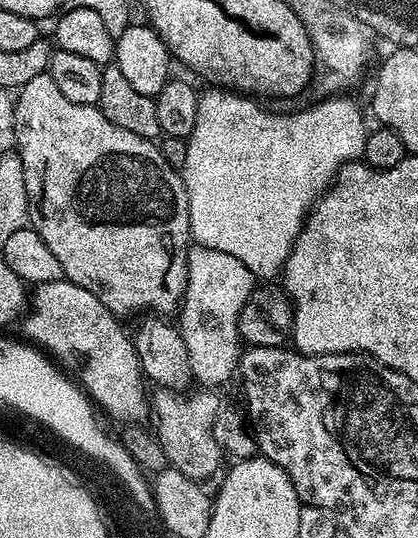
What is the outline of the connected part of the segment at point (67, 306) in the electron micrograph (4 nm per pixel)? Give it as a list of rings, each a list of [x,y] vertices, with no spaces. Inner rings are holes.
[[[62,280],[48,282],[32,291],[20,326],[26,334],[24,337],[34,347],[52,356],[66,371],[74,370],[77,373],[76,381],[100,409],[102,406],[121,424],[141,424],[151,414],[151,398],[147,390],[145,394],[147,379],[141,373],[132,337],[127,330],[125,334],[124,328],[117,322],[120,322],[118,315],[112,314],[102,302],[95,300],[87,288],[79,288],[79,284]]]

